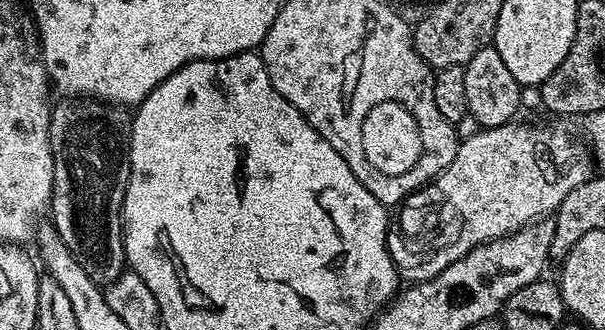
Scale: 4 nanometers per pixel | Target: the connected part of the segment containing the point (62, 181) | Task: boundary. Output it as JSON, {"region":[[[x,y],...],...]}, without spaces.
{"region":[[[98,99],[76,101],[79,101],[76,105],[56,104],[51,110],[49,135],[55,166],[49,217],[65,247],[69,247],[73,259],[77,259],[81,271],[85,271],[85,275],[89,275],[95,285],[106,287],[125,271],[122,215],[127,180],[131,174],[129,145],[125,140],[129,133],[129,113],[126,108]]]}

